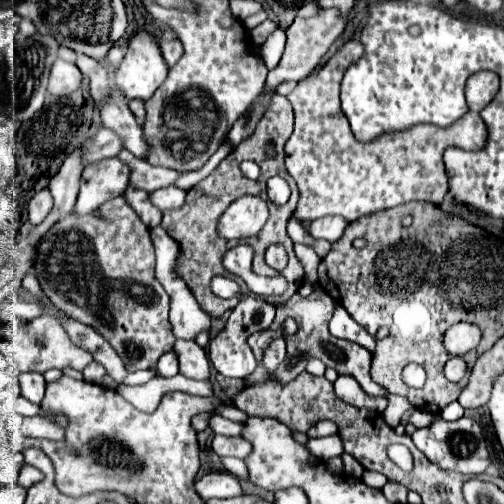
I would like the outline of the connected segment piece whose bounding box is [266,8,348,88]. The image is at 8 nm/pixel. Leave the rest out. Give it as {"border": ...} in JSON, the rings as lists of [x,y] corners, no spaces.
{"border":[[[324,8],[312,18],[296,18],[286,30],[288,40],[286,40],[284,56],[282,56],[280,64],[268,72],[266,88],[276,88],[284,80],[296,80],[298,82],[304,76],[308,76],[320,64],[320,60],[326,56],[326,52],[330,50],[334,40],[344,32],[346,24],[348,24],[348,20],[344,20],[344,16],[340,14],[338,8]]]}

